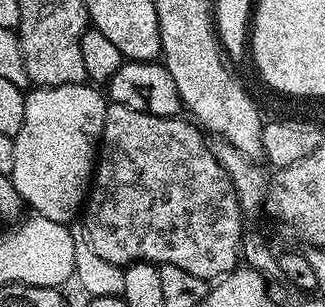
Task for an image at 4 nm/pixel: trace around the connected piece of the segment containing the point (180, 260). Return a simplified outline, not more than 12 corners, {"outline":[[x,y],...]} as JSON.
{"outline":[[106,106],[83,207],[120,265],[237,270],[243,210],[202,128]]}

